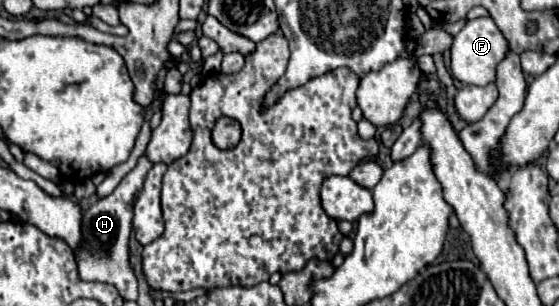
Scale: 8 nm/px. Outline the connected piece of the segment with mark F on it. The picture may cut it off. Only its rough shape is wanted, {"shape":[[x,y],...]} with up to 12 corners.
{"shape":[[493,18],[469,20],[453,38],[451,74],[495,82],[509,44]]}

